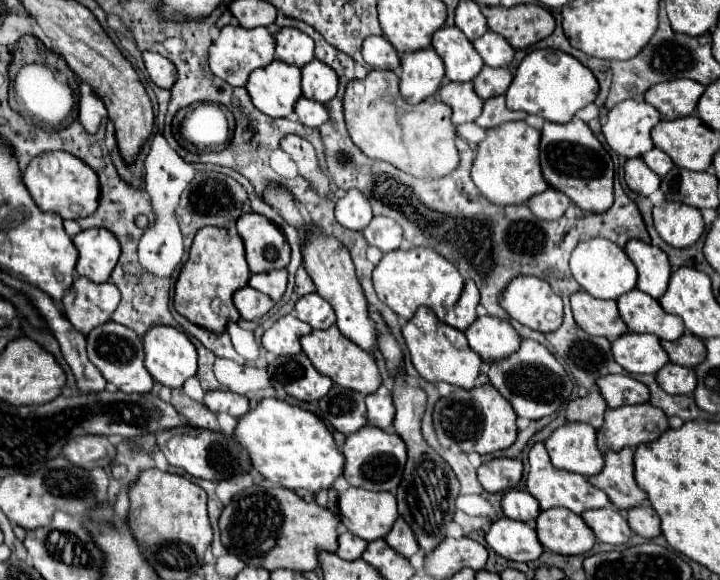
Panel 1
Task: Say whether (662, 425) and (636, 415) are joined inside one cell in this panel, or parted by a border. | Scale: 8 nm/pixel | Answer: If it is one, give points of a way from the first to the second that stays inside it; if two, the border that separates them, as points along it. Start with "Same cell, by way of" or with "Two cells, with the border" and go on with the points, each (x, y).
Same cell, by way of (648, 419)

